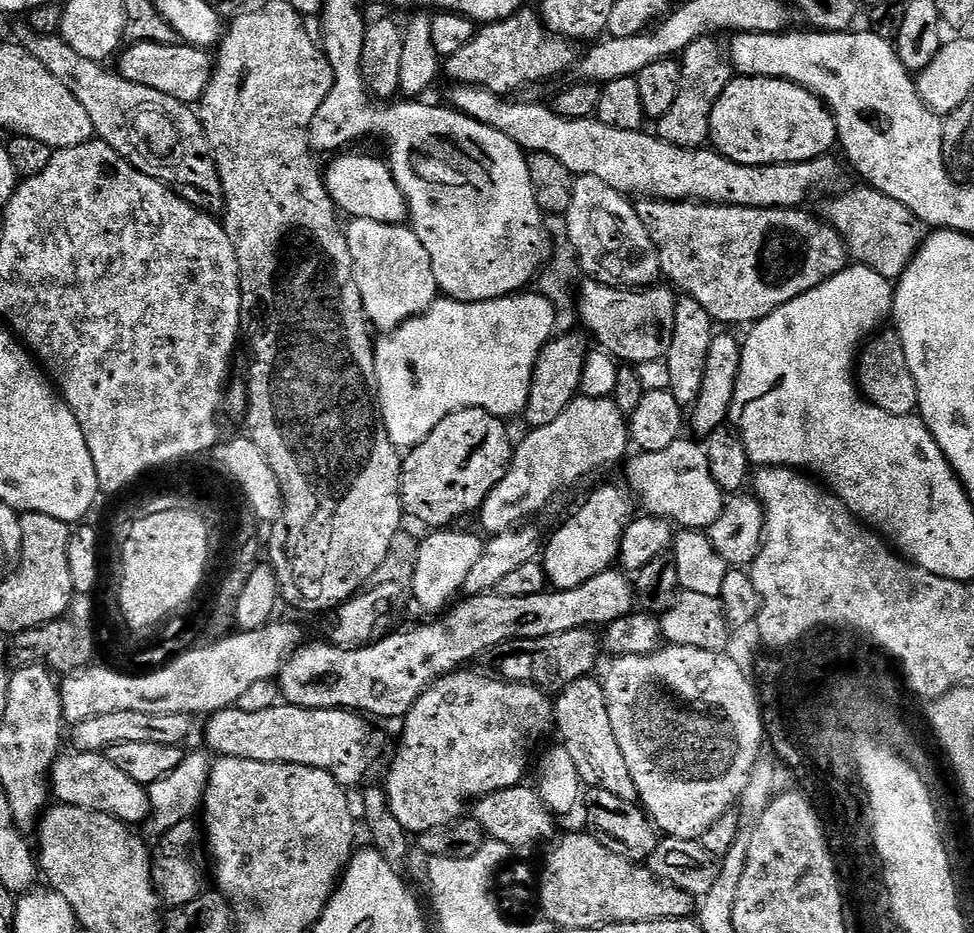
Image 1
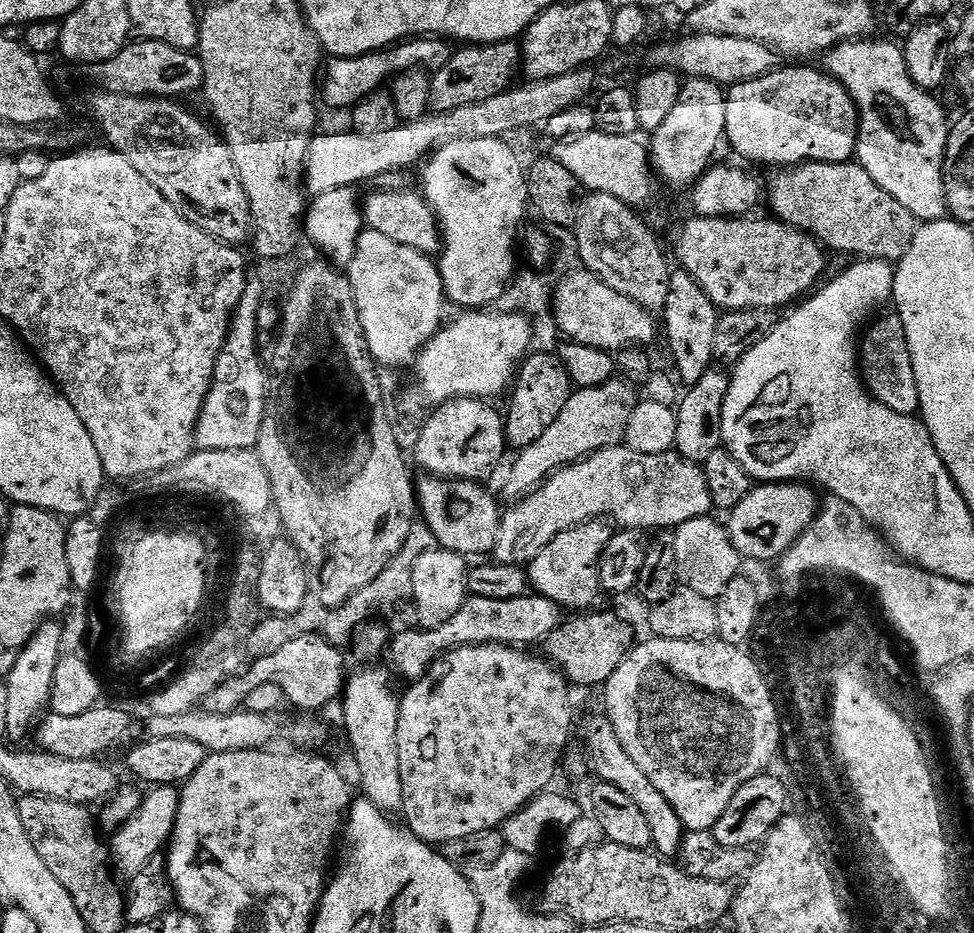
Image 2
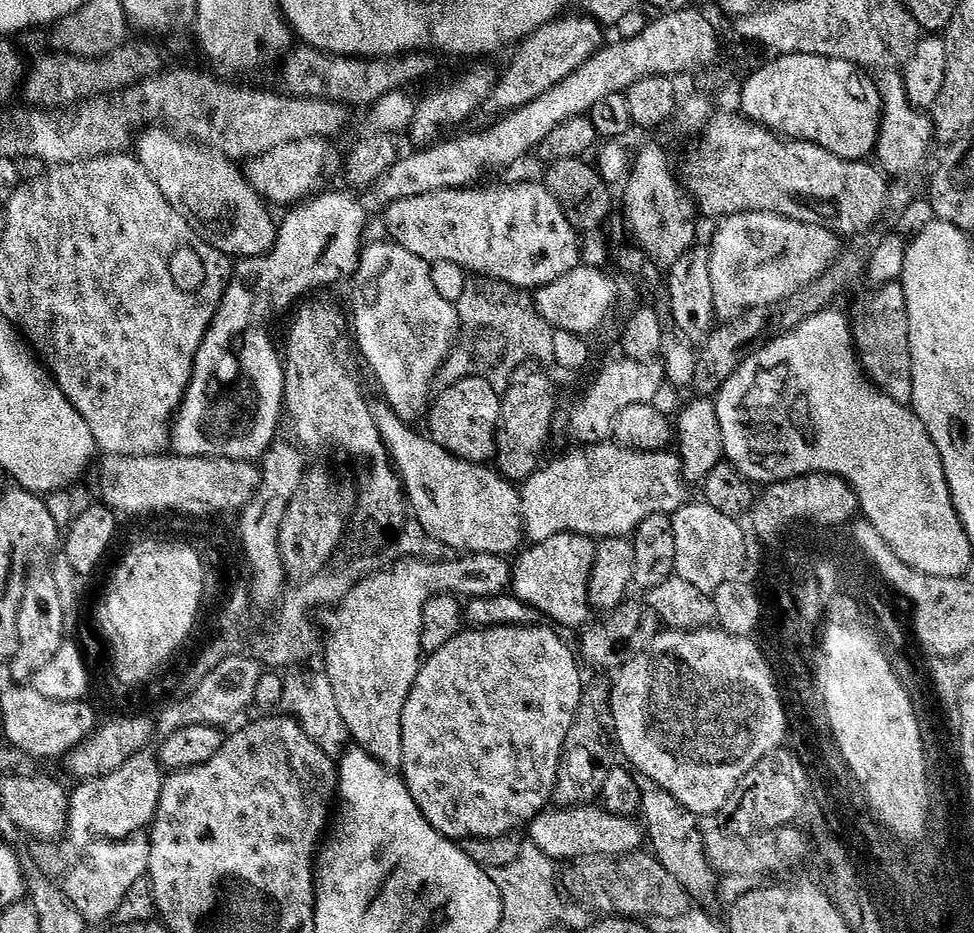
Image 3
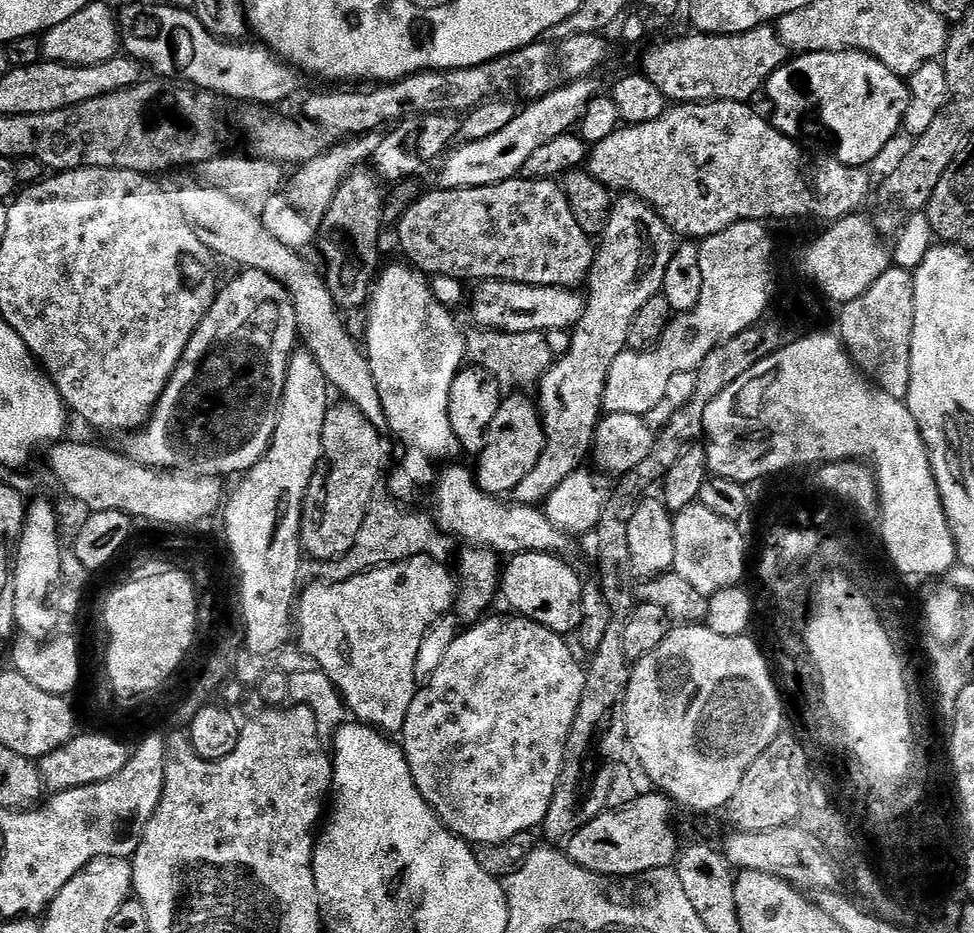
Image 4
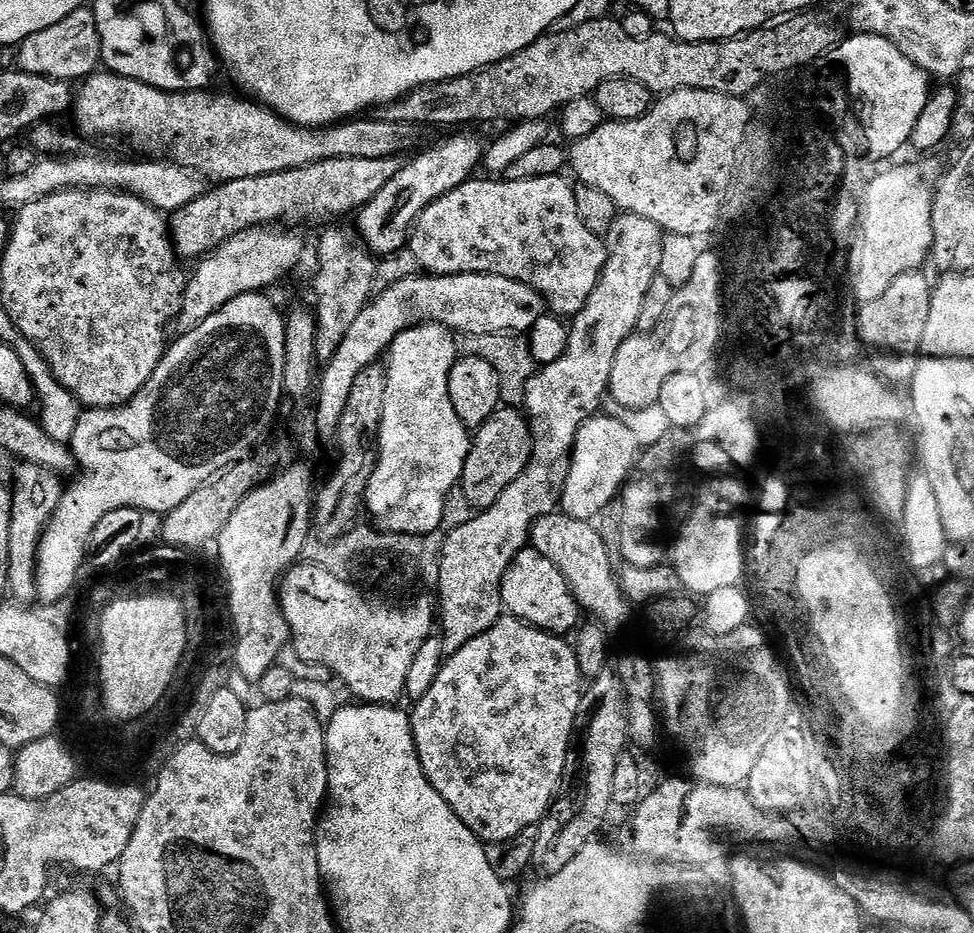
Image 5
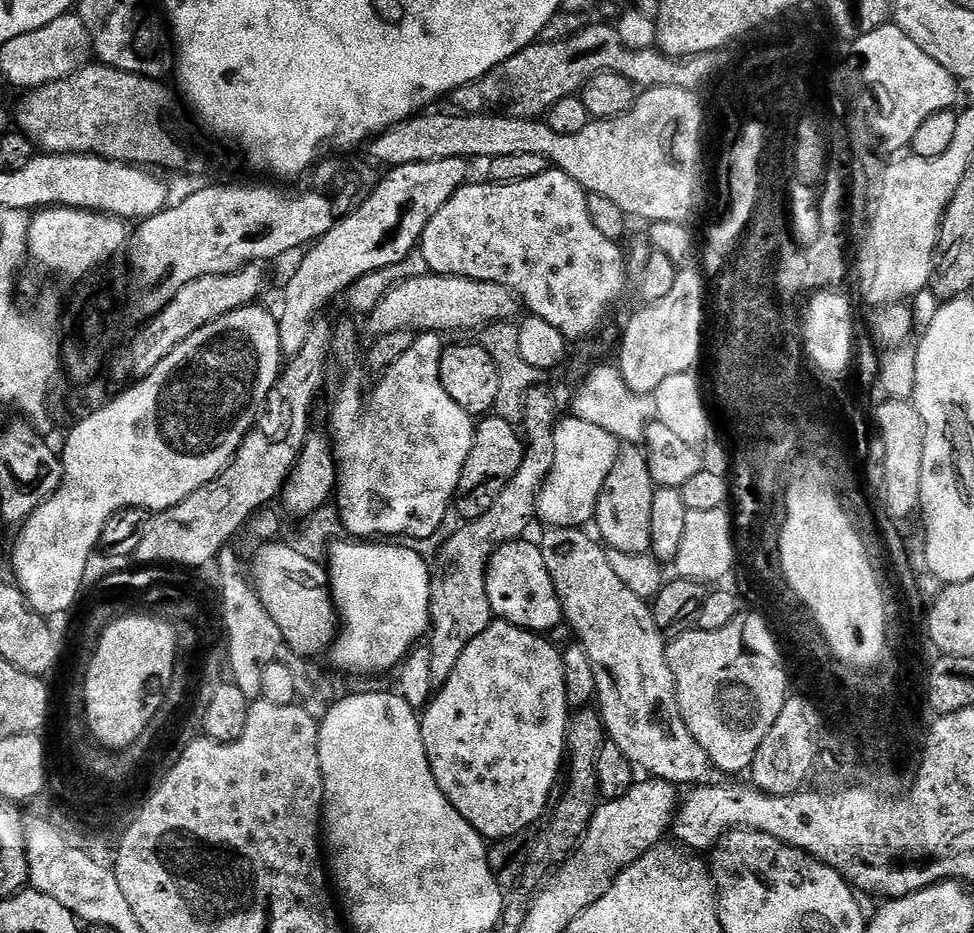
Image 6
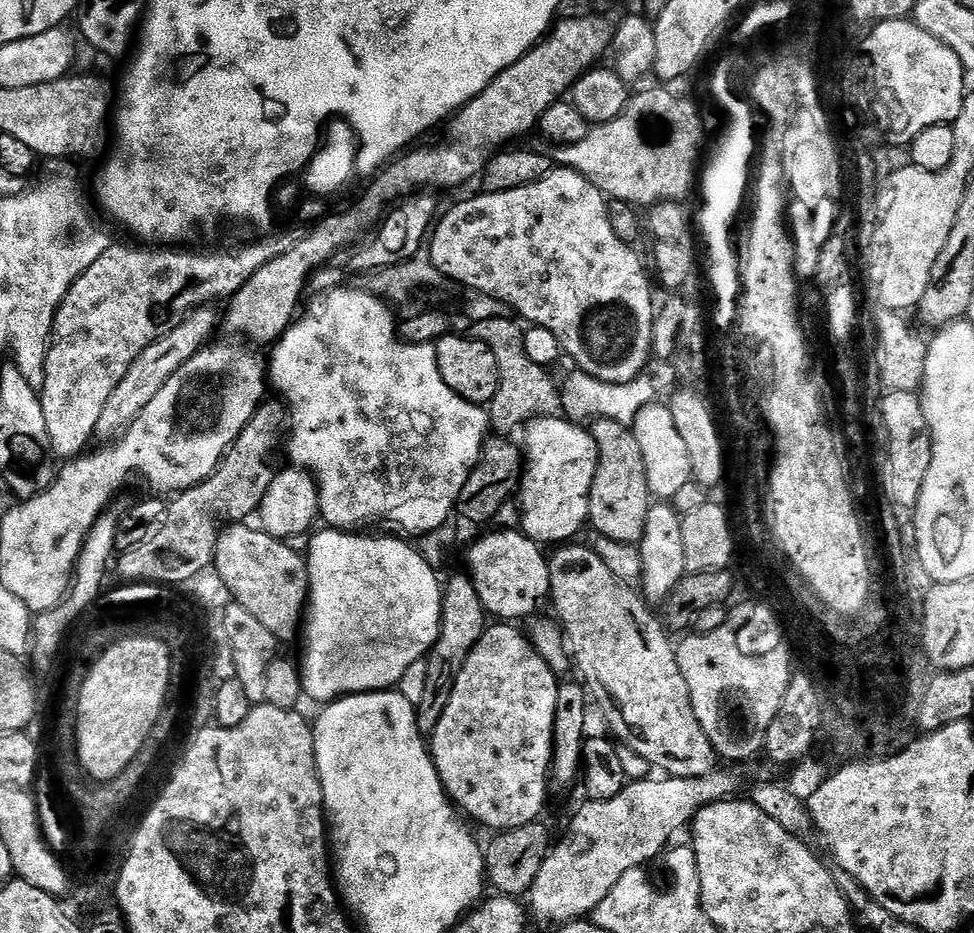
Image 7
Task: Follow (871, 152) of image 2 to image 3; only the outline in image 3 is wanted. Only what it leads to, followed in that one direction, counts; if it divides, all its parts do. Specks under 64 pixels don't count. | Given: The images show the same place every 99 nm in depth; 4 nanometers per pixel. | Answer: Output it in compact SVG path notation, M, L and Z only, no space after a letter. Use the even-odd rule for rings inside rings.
M896 70L879 73L876 88L880 91L880 137L876 139L875 159L889 177L906 178L924 164L928 151L934 147L931 119L921 109L915 108L906 94L903 75Z

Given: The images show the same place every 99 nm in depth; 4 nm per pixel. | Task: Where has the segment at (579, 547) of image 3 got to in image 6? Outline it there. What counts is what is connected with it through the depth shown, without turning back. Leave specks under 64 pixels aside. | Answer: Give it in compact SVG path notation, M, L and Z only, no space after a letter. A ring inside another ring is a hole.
M528 538L511 540L509 544L503 544L501 548L494 550L486 570L486 598L490 598L492 614L497 621L525 628L527 632L548 634L551 628L562 624L560 599L556 593L554 582L550 578L550 570L546 570L546 558L542 558L539 543L532 541L531 544Z

